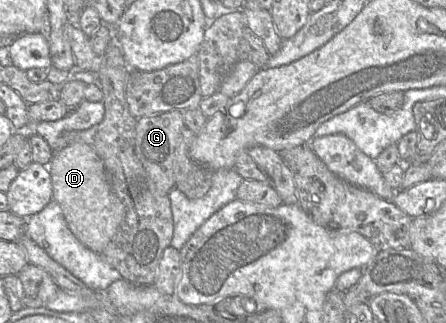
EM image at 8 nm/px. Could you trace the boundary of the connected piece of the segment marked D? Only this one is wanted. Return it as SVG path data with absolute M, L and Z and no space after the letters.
M75 142L55 151L48 168L52 198L61 207L69 229L84 246L101 253L117 233L125 216L123 204L110 189L102 160L92 147Z

